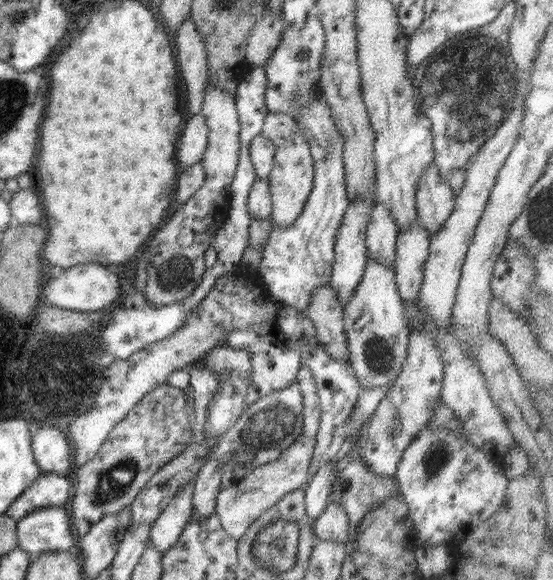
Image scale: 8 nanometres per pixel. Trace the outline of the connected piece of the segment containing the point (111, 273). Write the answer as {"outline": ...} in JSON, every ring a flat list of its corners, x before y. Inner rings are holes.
{"outline":[[94,262,75,265,66,269,62,275,52,277,43,284,42,295,43,303,72,311,108,311,114,306,122,305,125,297,115,269]]}

